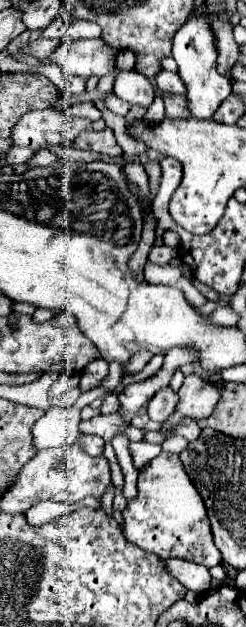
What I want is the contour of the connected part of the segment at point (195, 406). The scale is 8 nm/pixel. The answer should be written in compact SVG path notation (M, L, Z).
M189 374L179 388L179 406L177 412L163 424L163 432L173 428L181 416L193 416L195 420L201 420L209 416L215 408L215 404L221 398L221 388L197 374Z

